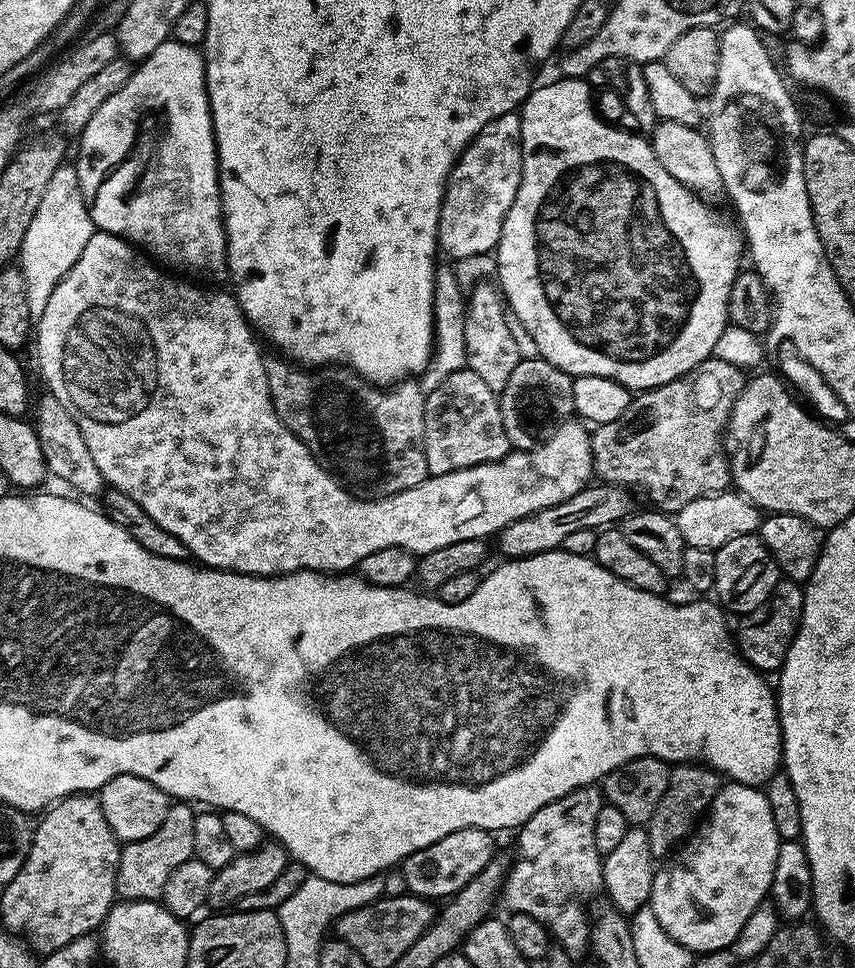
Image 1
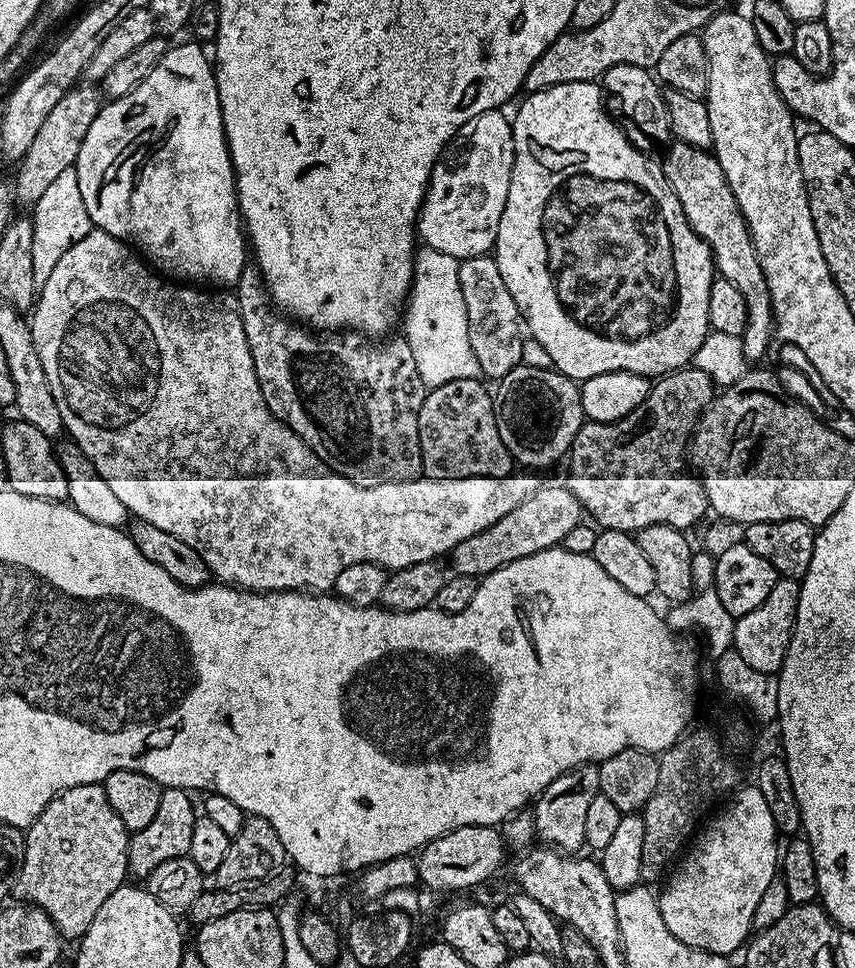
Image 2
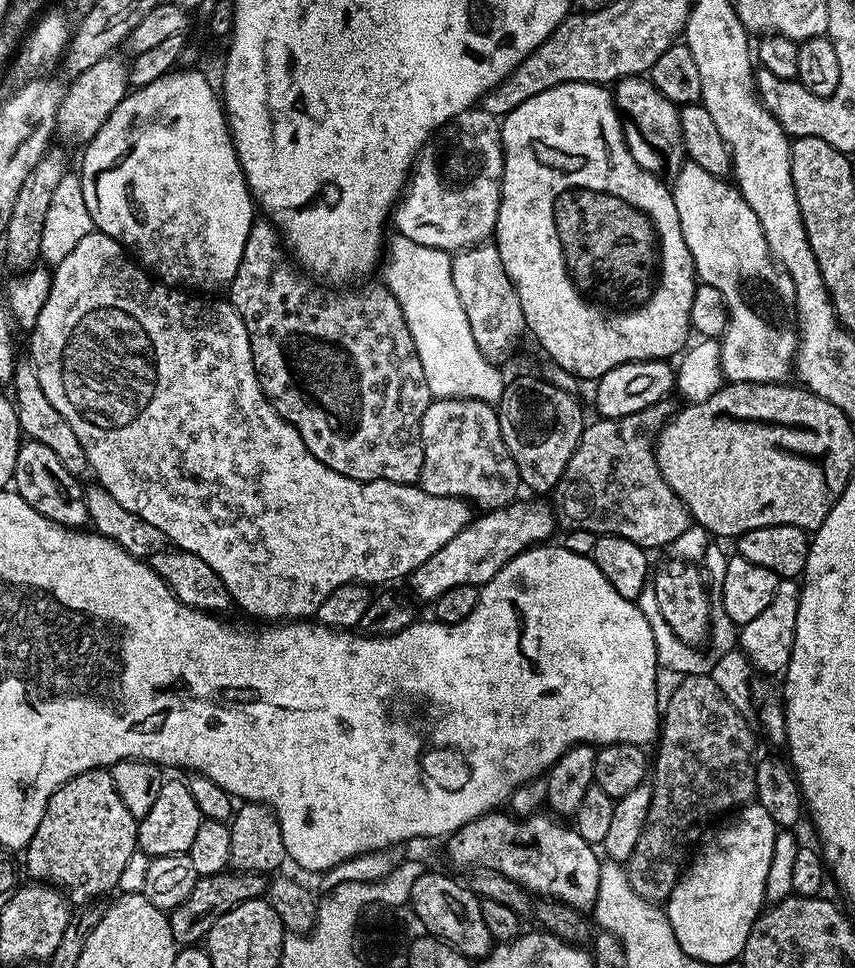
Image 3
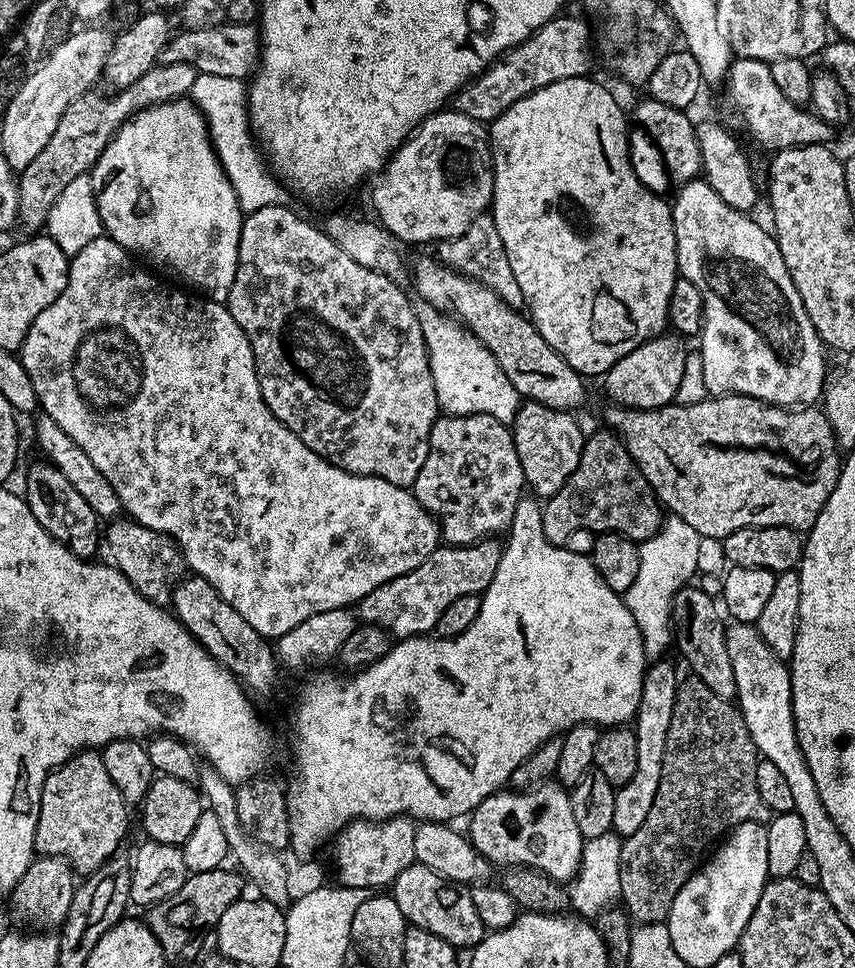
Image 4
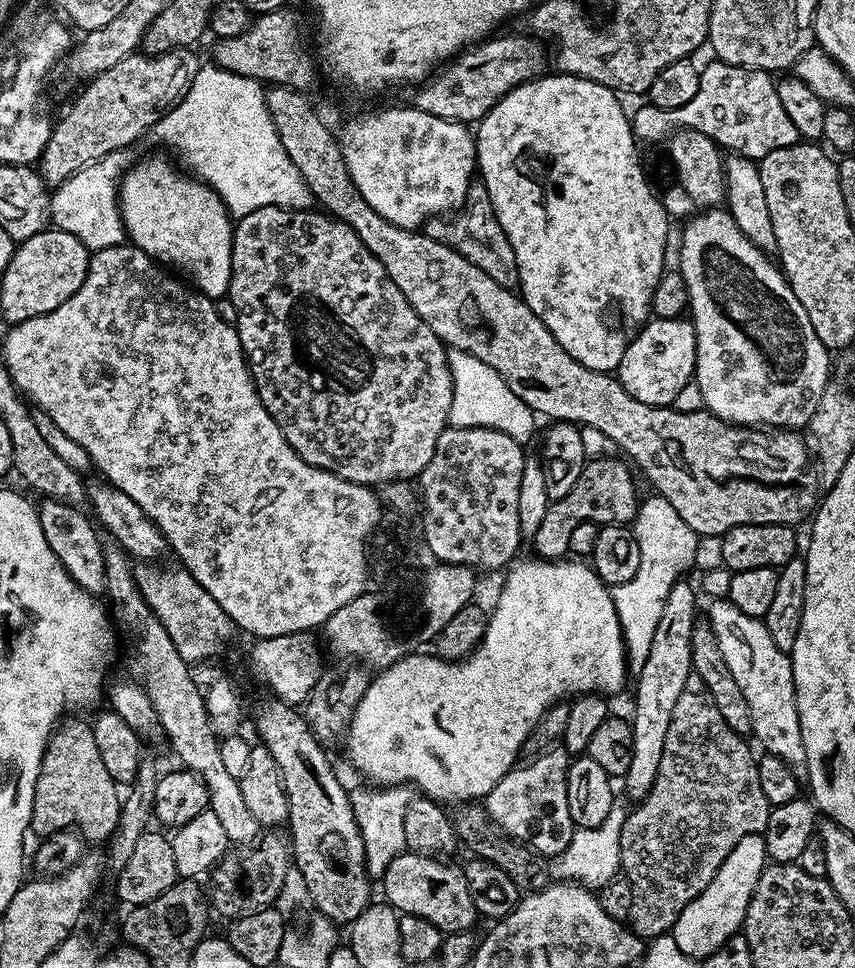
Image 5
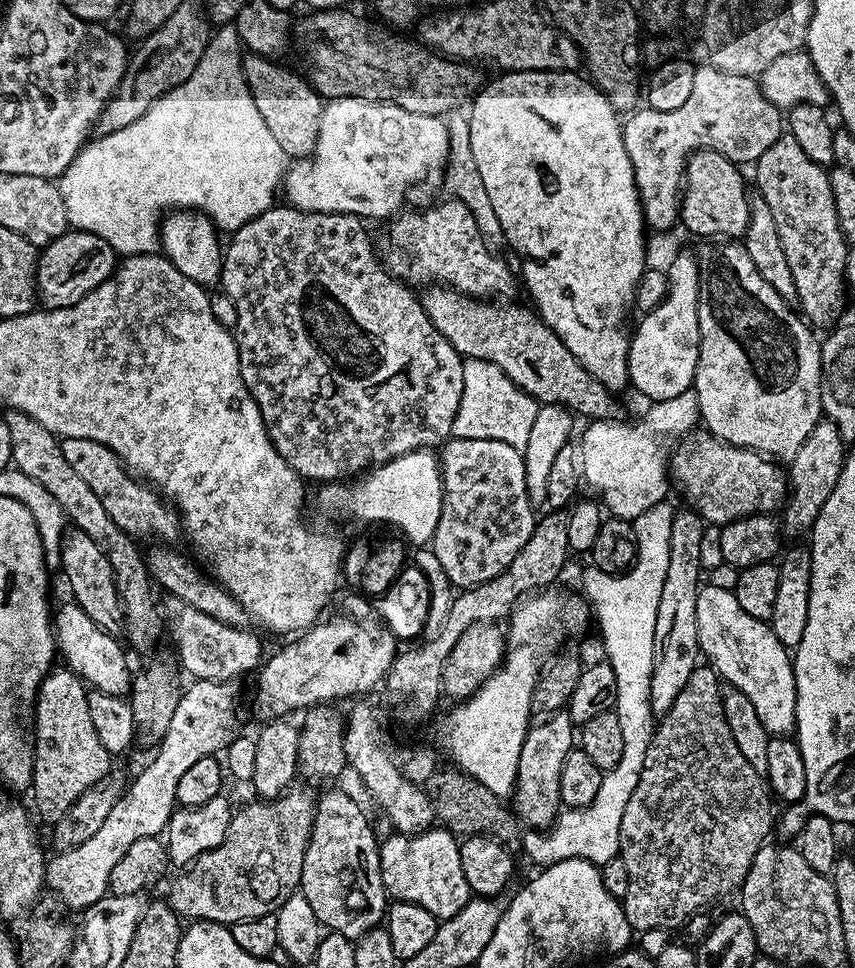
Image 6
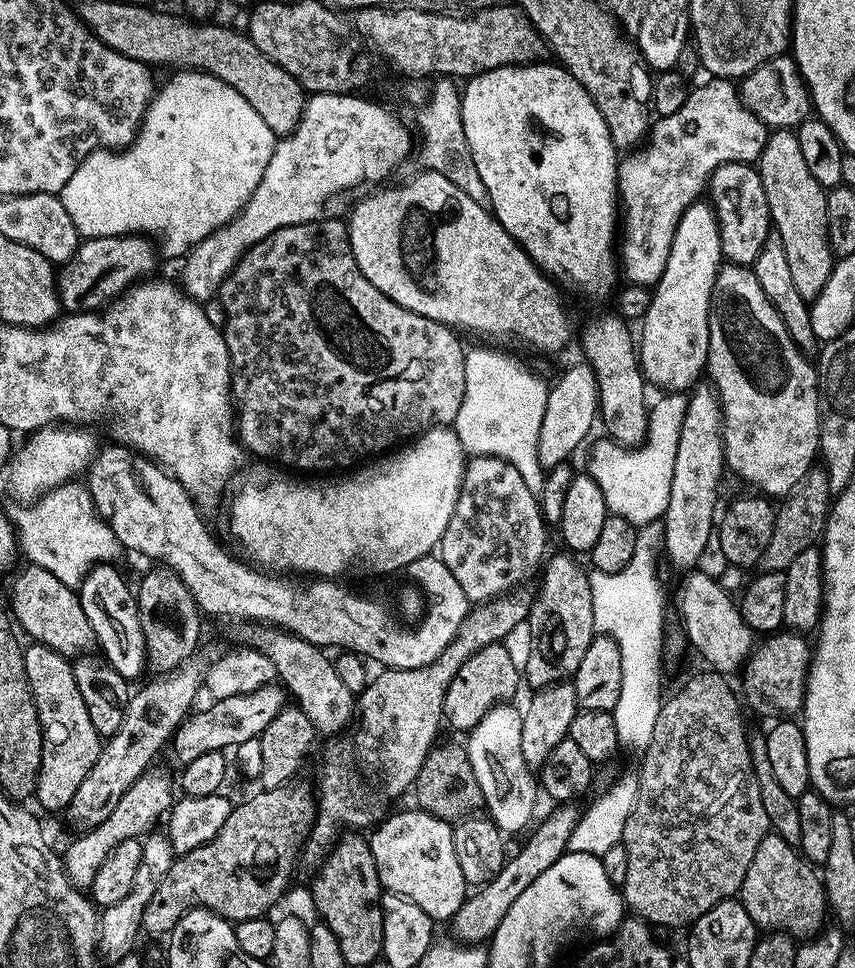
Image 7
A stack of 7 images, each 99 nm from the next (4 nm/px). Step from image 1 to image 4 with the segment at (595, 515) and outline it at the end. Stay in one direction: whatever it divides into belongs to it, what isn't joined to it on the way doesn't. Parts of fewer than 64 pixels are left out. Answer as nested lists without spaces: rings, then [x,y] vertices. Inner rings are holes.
[[[499,539],[479,540],[466,546],[438,546],[410,574],[402,574],[389,584],[370,590],[358,602],[358,616],[365,624],[376,624],[393,638],[427,636],[442,618],[442,610],[466,594],[482,594],[490,586],[498,570],[502,544]]]

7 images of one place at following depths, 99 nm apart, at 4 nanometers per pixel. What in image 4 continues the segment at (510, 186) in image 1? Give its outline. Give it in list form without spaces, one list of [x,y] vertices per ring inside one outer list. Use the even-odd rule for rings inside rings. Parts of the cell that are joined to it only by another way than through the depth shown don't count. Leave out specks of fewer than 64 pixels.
[[[441,110],[427,116],[420,127],[389,156],[374,183],[372,204],[376,207],[375,215],[385,230],[394,233],[397,240],[405,245],[435,245],[442,240],[458,238],[467,230],[470,222],[474,222],[474,218],[489,211],[492,203],[492,141],[485,121],[475,120],[455,110]]]

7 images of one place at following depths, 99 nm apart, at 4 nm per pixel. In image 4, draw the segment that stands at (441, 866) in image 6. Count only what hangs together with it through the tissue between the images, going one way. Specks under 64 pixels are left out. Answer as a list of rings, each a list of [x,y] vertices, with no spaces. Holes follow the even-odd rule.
[[[415,862],[393,881],[390,895],[394,902],[398,902],[398,910],[402,910],[409,925],[430,930],[430,934],[438,934],[438,938],[446,938],[446,942],[458,950],[471,950],[485,938],[486,929],[482,918],[478,918],[472,888],[467,884],[450,881],[442,874]]]

